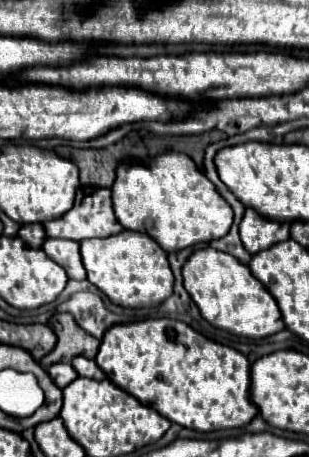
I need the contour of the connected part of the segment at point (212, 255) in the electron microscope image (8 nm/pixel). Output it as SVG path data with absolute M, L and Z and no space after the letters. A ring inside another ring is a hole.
M213 247L193 251L183 265L183 279L185 289L199 307L203 319L207 319L213 327L249 339L261 339L285 329L273 295L251 275L247 265L239 263L225 251L215 251Z

